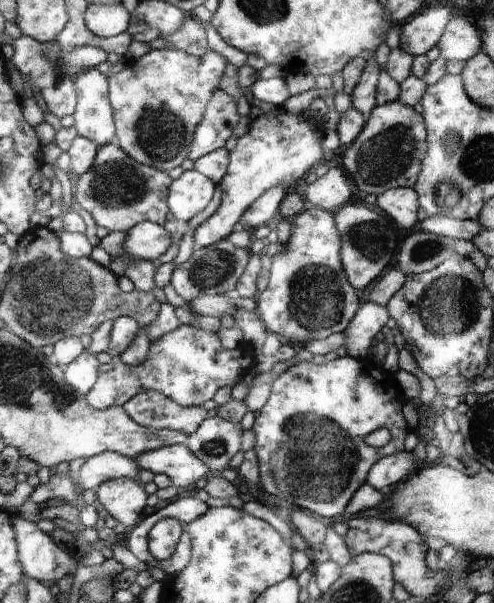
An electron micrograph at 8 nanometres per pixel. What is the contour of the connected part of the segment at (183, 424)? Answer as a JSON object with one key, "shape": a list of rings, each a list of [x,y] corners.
{"shape":[[[157,391],[140,392],[122,405],[139,425],[153,429],[173,429],[188,437],[205,421],[208,410],[203,406],[185,407]]]}

